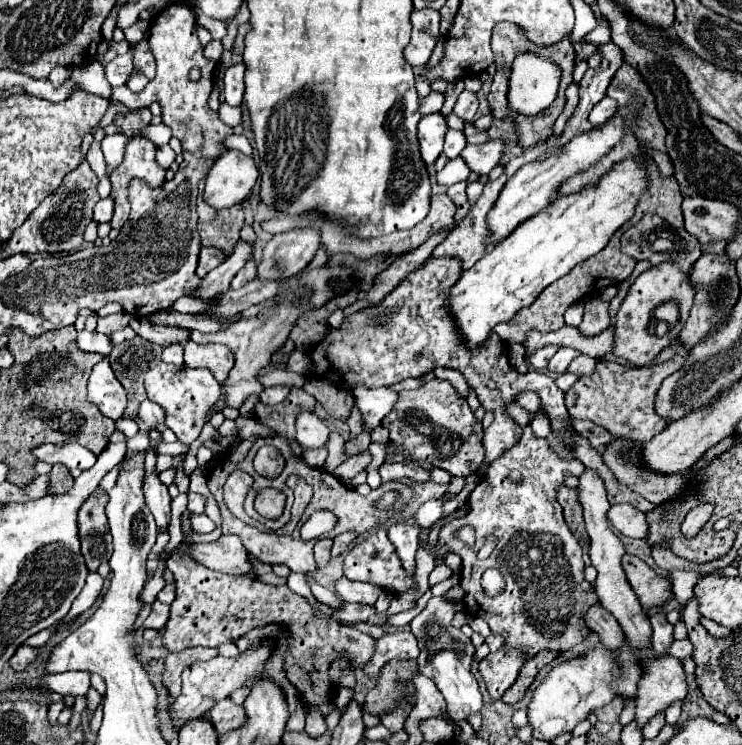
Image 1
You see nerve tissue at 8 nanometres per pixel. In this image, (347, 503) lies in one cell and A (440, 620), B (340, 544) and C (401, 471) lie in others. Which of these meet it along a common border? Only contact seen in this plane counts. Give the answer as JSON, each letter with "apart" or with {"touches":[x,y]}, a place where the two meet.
{"A":"apart","B":{"touches":[345,532]},"C":{"touches":[393,480]}}

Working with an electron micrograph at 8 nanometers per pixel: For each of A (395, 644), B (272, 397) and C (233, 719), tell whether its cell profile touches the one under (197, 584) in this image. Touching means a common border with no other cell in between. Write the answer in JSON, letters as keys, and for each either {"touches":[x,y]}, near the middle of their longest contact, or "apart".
{"A":{"touches":[373,652]},"B":"apart","C":"apart"}

